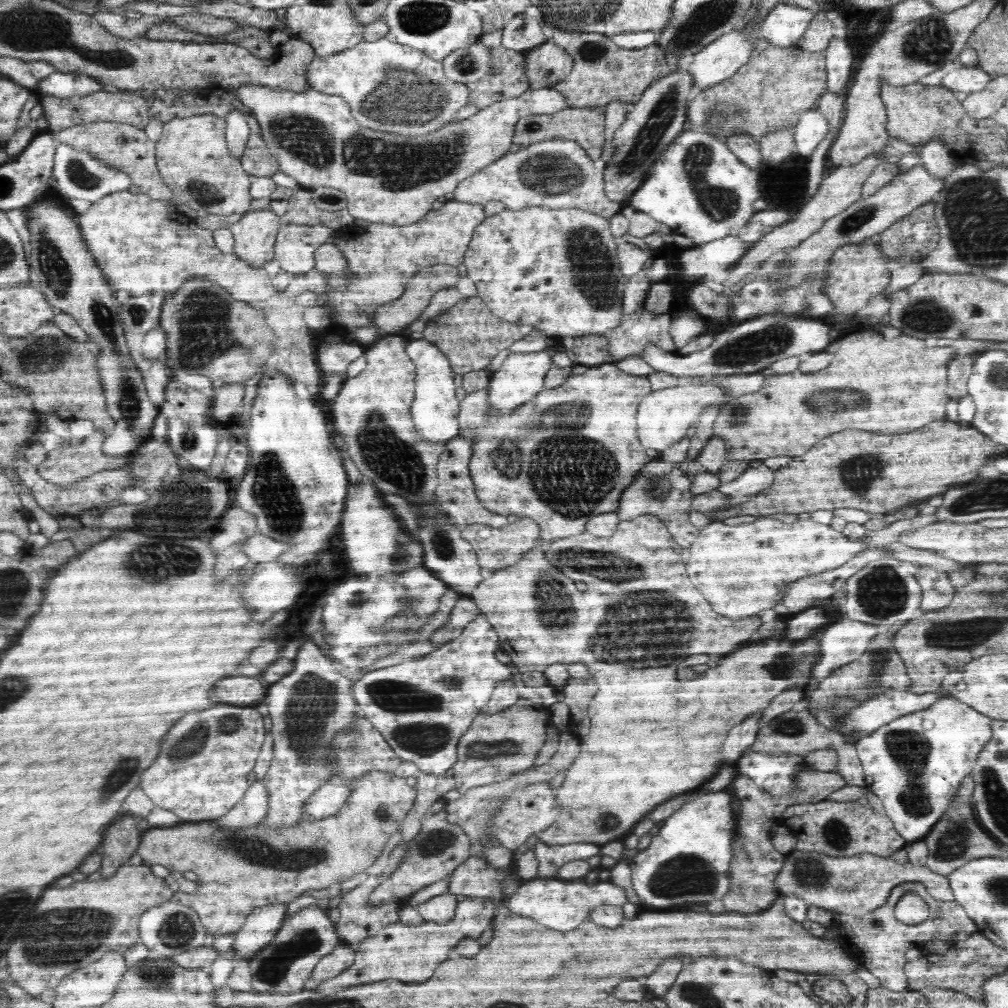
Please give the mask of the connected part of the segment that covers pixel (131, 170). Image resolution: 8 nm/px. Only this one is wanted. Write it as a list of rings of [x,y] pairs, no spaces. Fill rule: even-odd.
[[[95,122],[81,125],[74,125],[70,128],[61,130],[55,133],[55,137],[58,143],[69,144],[76,150],[85,150],[90,153],[90,156],[105,162],[110,168],[119,170],[130,177],[131,184],[141,189],[141,194],[147,195],[150,199],[173,201],[173,204],[178,206],[178,203],[174,201],[172,191],[166,187],[166,183],[159,175],[157,169],[156,157],[155,157],[155,142],[152,142],[144,130],[131,125],[117,122]]]

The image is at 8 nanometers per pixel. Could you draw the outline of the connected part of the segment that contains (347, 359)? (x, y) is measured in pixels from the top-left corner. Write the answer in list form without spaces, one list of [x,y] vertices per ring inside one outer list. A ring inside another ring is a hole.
[[[332,331],[328,335],[330,340],[324,340],[318,346],[316,352],[316,360],[320,364],[320,368],[324,370],[324,374],[338,374],[346,378],[346,370],[348,366],[365,354],[366,348],[358,343],[350,343],[344,341],[340,335],[334,334]]]

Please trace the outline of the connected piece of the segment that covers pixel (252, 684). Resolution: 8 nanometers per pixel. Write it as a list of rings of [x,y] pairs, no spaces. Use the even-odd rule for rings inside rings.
[[[234,676],[224,678],[212,692],[212,700],[220,704],[236,704],[236,706],[252,706],[258,704],[266,694],[266,688],[250,676]]]

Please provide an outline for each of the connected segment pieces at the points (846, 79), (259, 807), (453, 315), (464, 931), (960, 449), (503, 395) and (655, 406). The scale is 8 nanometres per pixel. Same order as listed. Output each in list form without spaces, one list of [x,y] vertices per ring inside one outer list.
[[[832,38],[825,51],[825,64],[828,68],[826,82],[828,91],[837,93],[846,90],[850,85],[856,67],[852,63],[854,58],[852,58],[847,38]]]
[[[256,782],[248,788],[246,796],[234,810],[225,816],[217,818],[216,823],[220,828],[252,828],[260,824],[268,814],[268,794],[263,782]]]
[[[470,296],[446,310],[444,314],[426,322],[422,337],[435,344],[450,361],[453,374],[466,374],[472,370],[486,370],[486,366],[500,352],[510,348],[517,340],[536,332],[536,328],[506,322],[498,318],[478,296]]]
[[[496,896],[494,899],[492,898],[472,898],[467,897],[462,902],[457,902],[457,908],[455,910],[454,918],[451,918],[448,922],[440,923],[440,922],[426,922],[422,921],[418,925],[404,925],[401,921],[394,922],[386,926],[386,928],[380,929],[376,936],[372,936],[372,938],[364,938],[362,942],[354,948],[354,952],[356,952],[356,960],[354,960],[354,964],[346,970],[346,972],[342,972],[340,976],[336,976],[336,978],[332,978],[330,982],[326,982],[326,984],[318,984],[318,992],[322,992],[322,994],[336,994],[336,992],[342,992],[342,990],[346,990],[348,986],[360,986],[360,984],[370,984],[370,982],[380,982],[384,980],[398,980],[400,982],[426,982],[434,971],[438,968],[438,965],[444,960],[448,960],[448,954],[450,954],[450,950],[458,944],[458,942],[462,942],[462,940],[466,938],[478,938],[480,934],[482,934],[483,930],[486,930],[488,926],[490,926],[490,918],[492,918],[492,910],[493,904],[492,902],[496,902]]]
[[[942,420],[942,422],[930,422],[930,426],[924,426],[922,430],[914,430],[908,434],[874,434],[864,430],[842,430],[828,436],[826,440],[818,442],[812,450],[806,454],[794,458],[788,466],[782,466],[775,470],[774,482],[764,492],[750,497],[747,501],[727,504],[728,497],[717,488],[721,485],[717,473],[704,470],[702,473],[691,476],[692,486],[690,491],[694,494],[692,510],[702,512],[706,516],[714,516],[712,520],[724,520],[730,516],[744,516],[750,514],[756,517],[767,517],[776,512],[788,512],[788,514],[802,514],[802,512],[814,512],[814,510],[836,510],[836,508],[858,508],[866,512],[888,512],[900,506],[906,506],[910,502],[926,502],[930,496],[942,494],[950,488],[950,484],[962,484],[978,478],[980,468],[990,462],[990,458],[998,456],[998,444],[990,442],[982,432],[976,428],[964,428],[954,422]]]
[[[552,351],[510,353],[498,371],[491,374],[488,388],[488,401],[490,401],[490,415],[507,415],[518,406],[532,400],[534,396],[544,390],[544,380],[552,368]]]
[[[685,381],[688,386],[676,386],[676,388],[664,388],[647,394],[642,400],[636,414],[638,420],[638,436],[646,448],[656,448],[654,452],[661,452],[662,448],[670,448],[672,444],[680,442],[688,428],[695,426],[694,422],[699,420],[702,410],[706,406],[720,406],[728,402],[730,398],[724,394],[724,387],[718,383]]]

